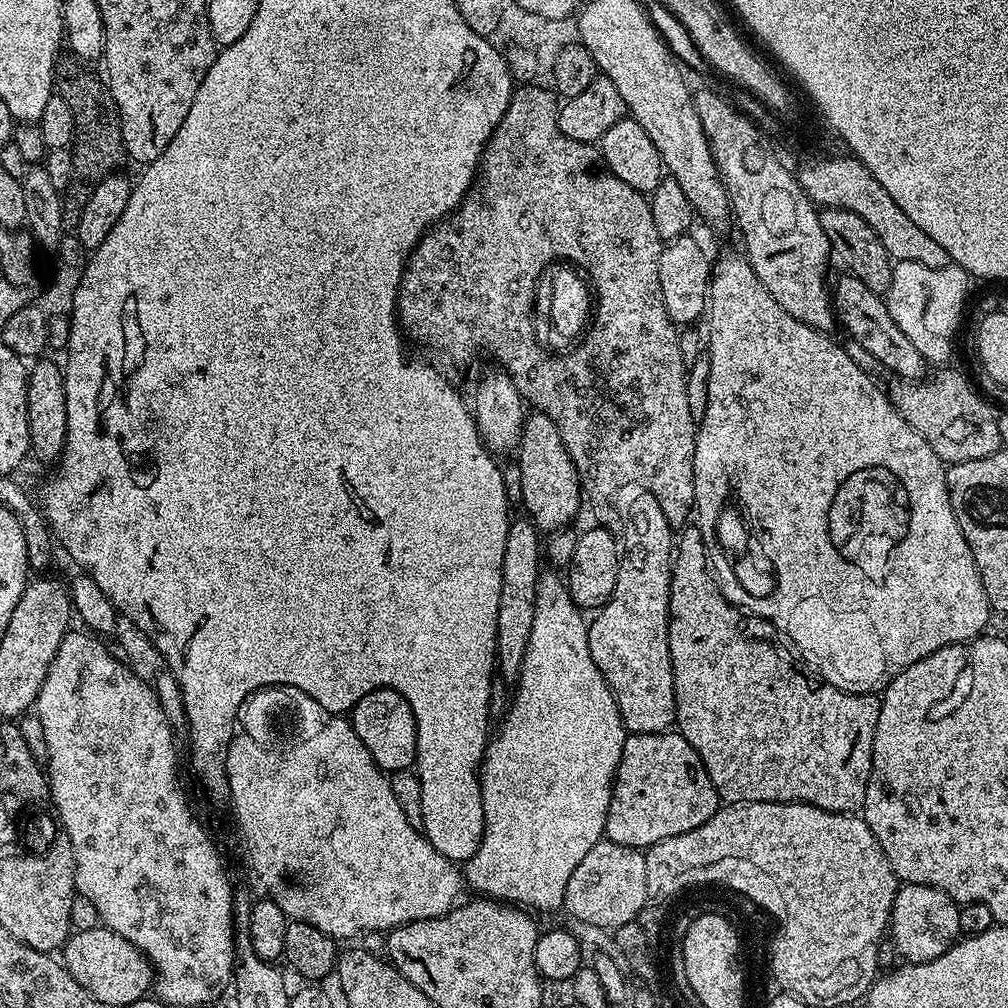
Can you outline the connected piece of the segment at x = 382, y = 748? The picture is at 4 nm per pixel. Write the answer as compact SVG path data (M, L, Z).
M379 688L366 694L352 707L350 719L362 746L370 750L370 758L385 774L407 772L416 762L416 719L410 702L393 688Z

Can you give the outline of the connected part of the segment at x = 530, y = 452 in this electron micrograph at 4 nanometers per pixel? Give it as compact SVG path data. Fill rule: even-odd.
M533 411L525 419L518 454L524 512L541 533L558 532L569 527L580 512L580 500L582 504L580 475L562 442L562 434L558 434L558 426L554 426L546 413Z

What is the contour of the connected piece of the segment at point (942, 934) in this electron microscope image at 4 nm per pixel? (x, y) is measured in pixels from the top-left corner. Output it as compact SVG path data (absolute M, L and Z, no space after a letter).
M904 884L897 887L890 917L890 939L896 947L896 956L909 964L921 964L937 960L939 956L946 954L946 950L952 947L961 935L958 926L960 909L961 905L937 888L921 884Z

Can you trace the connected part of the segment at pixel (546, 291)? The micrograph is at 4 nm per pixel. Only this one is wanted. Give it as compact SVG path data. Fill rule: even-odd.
M559 256L554 263L541 265L540 275L540 300L532 300L532 304L528 305L528 316L544 316L544 324L540 324L540 328L532 324L532 336L536 336L536 340L544 340L544 344L570 344L572 347L588 344L599 323L600 302L596 308L596 304L588 304L586 298L580 296L580 278L584 276L584 270L578 266L578 260L572 256Z

